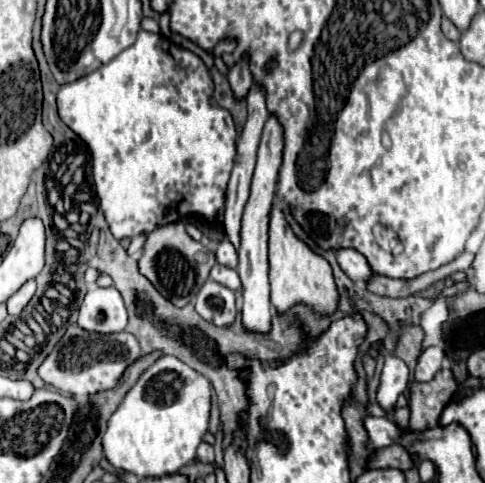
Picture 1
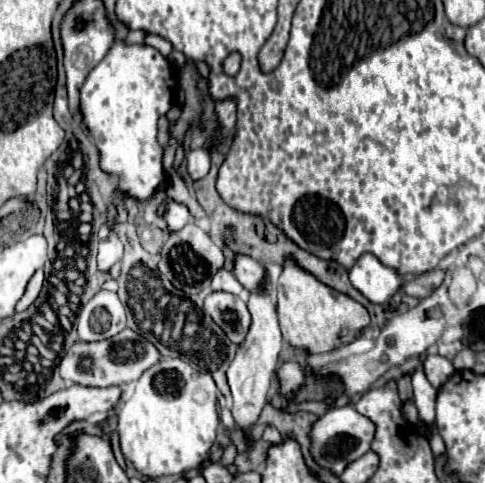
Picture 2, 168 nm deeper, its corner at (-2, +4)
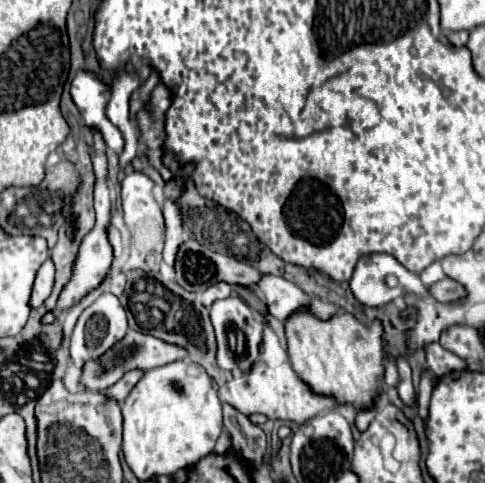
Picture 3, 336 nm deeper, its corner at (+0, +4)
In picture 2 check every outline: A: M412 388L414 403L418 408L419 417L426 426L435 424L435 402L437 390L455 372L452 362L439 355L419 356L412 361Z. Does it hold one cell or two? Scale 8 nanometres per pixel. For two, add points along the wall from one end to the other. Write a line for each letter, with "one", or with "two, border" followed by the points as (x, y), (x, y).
A: two, border (423, 356), (421, 362), (422, 371), (425, 378), (437, 389)

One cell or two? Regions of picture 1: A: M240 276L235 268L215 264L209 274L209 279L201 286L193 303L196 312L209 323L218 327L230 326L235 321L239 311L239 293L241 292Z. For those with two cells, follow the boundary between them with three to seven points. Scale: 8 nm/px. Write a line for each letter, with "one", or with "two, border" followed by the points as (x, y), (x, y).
A: two, border (209, 279), (211, 278), (224, 284), (238, 294)

